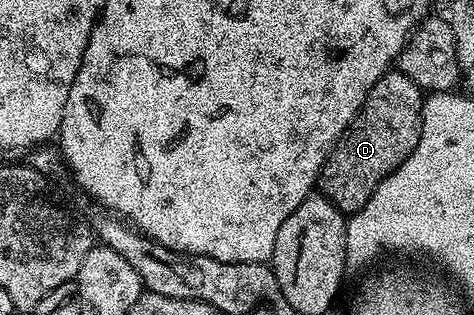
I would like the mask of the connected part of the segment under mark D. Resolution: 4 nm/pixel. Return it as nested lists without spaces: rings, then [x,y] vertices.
[[[388,69],[377,81],[377,85],[369,89],[357,117],[346,127],[343,136],[335,142],[327,159],[323,161],[317,180],[318,190],[338,211],[342,211],[344,216],[350,217],[361,210],[365,201],[373,197],[377,185],[381,185],[381,181],[385,181],[385,177],[392,175],[406,161],[409,153],[417,149],[417,141],[421,137],[423,128],[424,98],[423,88],[409,81],[409,77],[405,77],[405,73],[401,73],[398,69]]]

